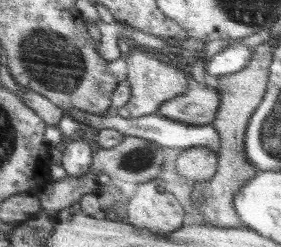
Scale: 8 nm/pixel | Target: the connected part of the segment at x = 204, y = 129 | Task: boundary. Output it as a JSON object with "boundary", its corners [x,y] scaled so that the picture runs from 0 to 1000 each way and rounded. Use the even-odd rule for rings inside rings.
{"boundary":[[[256,437],[228,462],[249,466],[260,482],[345,518],[352,530],[363,522],[406,522],[448,551],[491,551],[488,559],[520,567],[527,579],[548,583],[548,595],[577,599],[641,599],[641,607],[687,599],[690,591],[726,591],[730,599],[762,603],[769,623],[779,615],[779,551],[769,518],[754,502],[726,510],[683,510],[655,494],[605,486],[584,478],[569,462],[548,457],[537,466],[512,466],[502,474],[441,478],[399,453],[363,466],[320,462],[278,437]]]}

